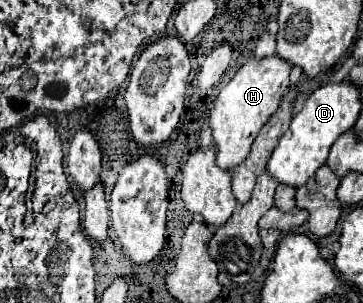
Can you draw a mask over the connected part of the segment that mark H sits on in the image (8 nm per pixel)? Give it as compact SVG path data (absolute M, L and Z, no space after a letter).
M270 55L262 59L252 57L236 71L232 81L220 91L210 113L210 127L218 145L218 167L232 169L246 159L254 137L268 121L268 117L278 109L280 99L288 91L290 69L292 65L286 63L286 59L280 59L280 55Z

